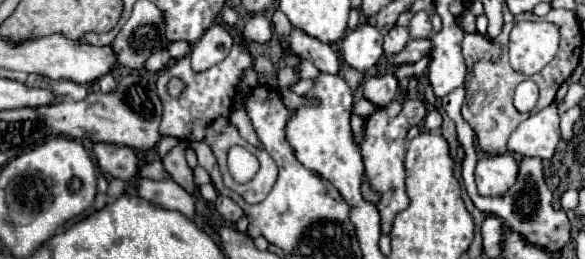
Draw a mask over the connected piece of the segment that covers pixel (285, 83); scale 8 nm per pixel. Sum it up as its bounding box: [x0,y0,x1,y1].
[279,68,299,90]

